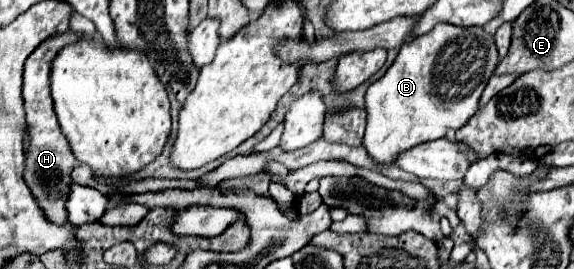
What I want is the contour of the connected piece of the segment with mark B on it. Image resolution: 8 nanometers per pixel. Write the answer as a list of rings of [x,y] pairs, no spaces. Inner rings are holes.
[[[449,23],[435,25],[433,31],[407,41],[395,63],[387,73],[369,85],[365,93],[365,111],[367,111],[367,129],[363,137],[363,147],[367,155],[381,165],[395,163],[399,153],[427,141],[435,141],[447,135],[449,129],[463,127],[477,111],[479,97],[497,67],[497,47],[493,35],[485,33],[483,27],[449,27]]]

